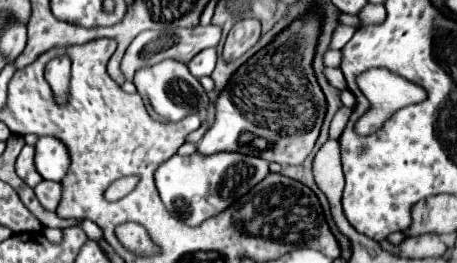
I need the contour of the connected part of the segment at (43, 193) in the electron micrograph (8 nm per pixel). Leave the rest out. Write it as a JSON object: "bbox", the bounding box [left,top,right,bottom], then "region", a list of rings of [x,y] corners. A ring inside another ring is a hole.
{"bbox":[34,180,62,212],"region":[[[42,180],[42,182],[34,188],[34,192],[36,192],[40,204],[42,204],[46,210],[50,210],[50,212],[56,210],[56,206],[58,206],[58,202],[60,202],[60,194],[62,194],[58,182]]]}

